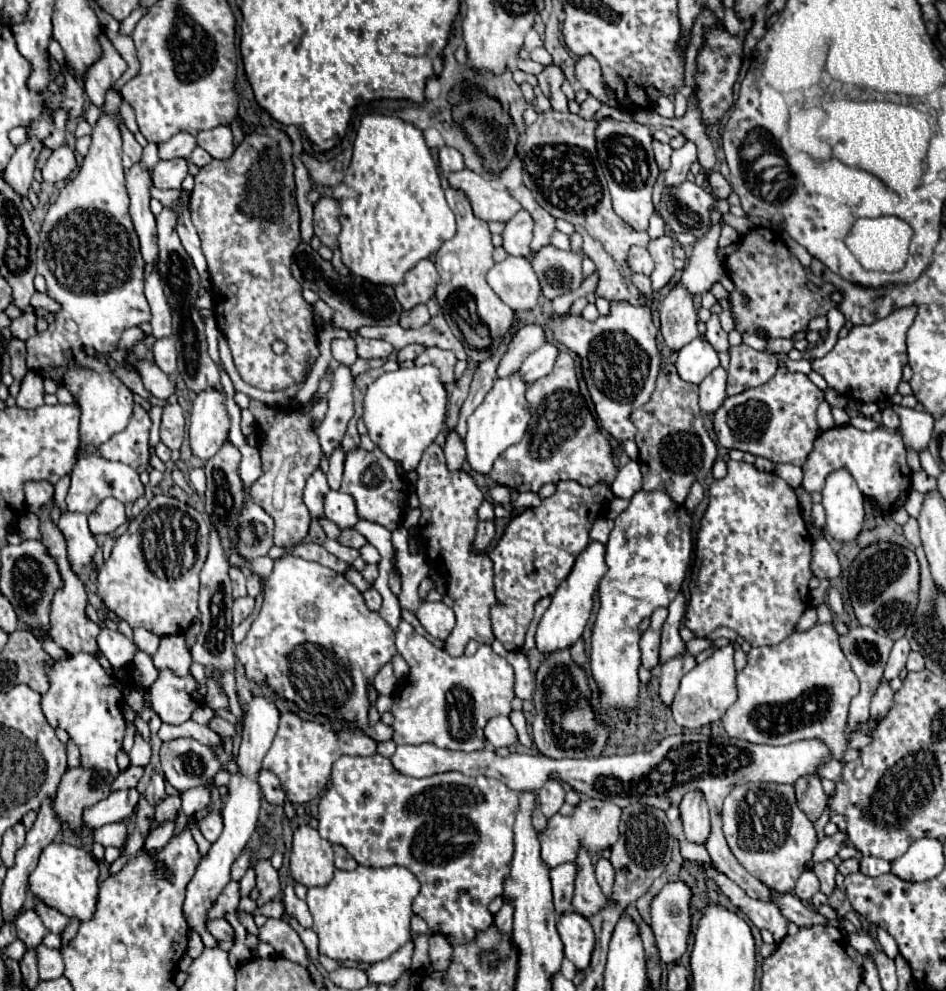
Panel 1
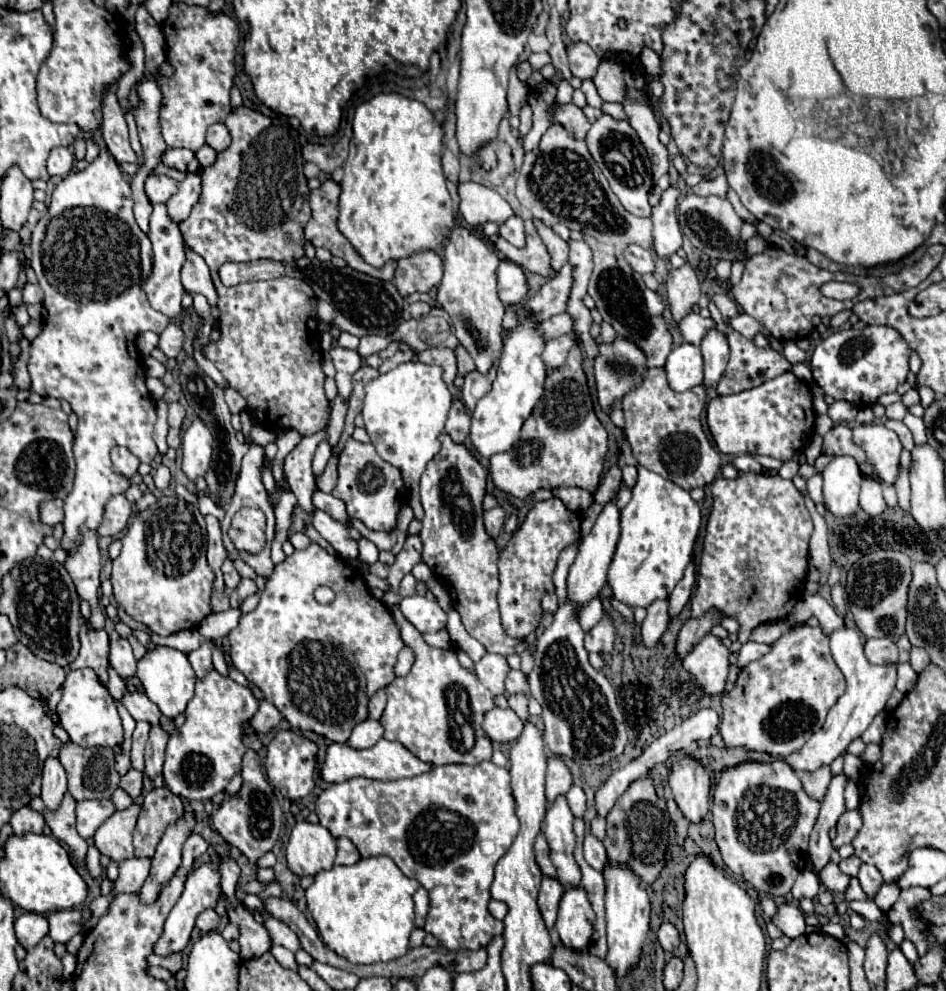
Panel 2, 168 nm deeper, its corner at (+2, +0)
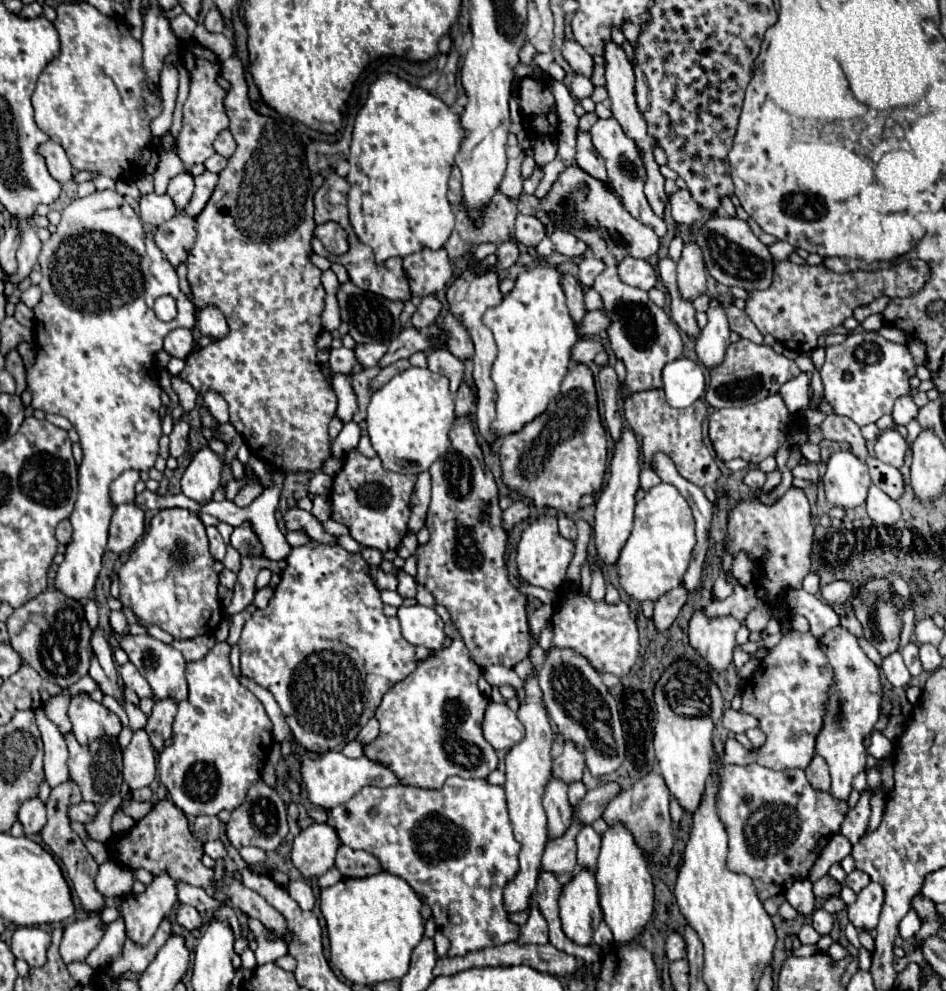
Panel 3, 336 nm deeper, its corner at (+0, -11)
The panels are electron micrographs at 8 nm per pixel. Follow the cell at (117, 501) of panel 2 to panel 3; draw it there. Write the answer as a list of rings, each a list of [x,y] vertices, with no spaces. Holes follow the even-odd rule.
[[[120,504],[110,522],[108,548],[116,554],[130,550],[144,534],[144,512],[136,504]]]

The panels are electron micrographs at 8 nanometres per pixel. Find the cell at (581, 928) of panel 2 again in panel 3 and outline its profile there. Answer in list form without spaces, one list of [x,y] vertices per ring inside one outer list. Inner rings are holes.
[[[582,870],[568,884],[564,884],[560,896],[562,930],[572,942],[580,946],[588,946],[592,942],[594,908],[600,908],[594,872]]]

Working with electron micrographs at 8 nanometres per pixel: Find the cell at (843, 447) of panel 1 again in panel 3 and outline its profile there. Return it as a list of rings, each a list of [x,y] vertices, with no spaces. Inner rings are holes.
[[[884,430],[874,444],[874,456],[890,466],[902,466],[906,440],[896,430]]]

